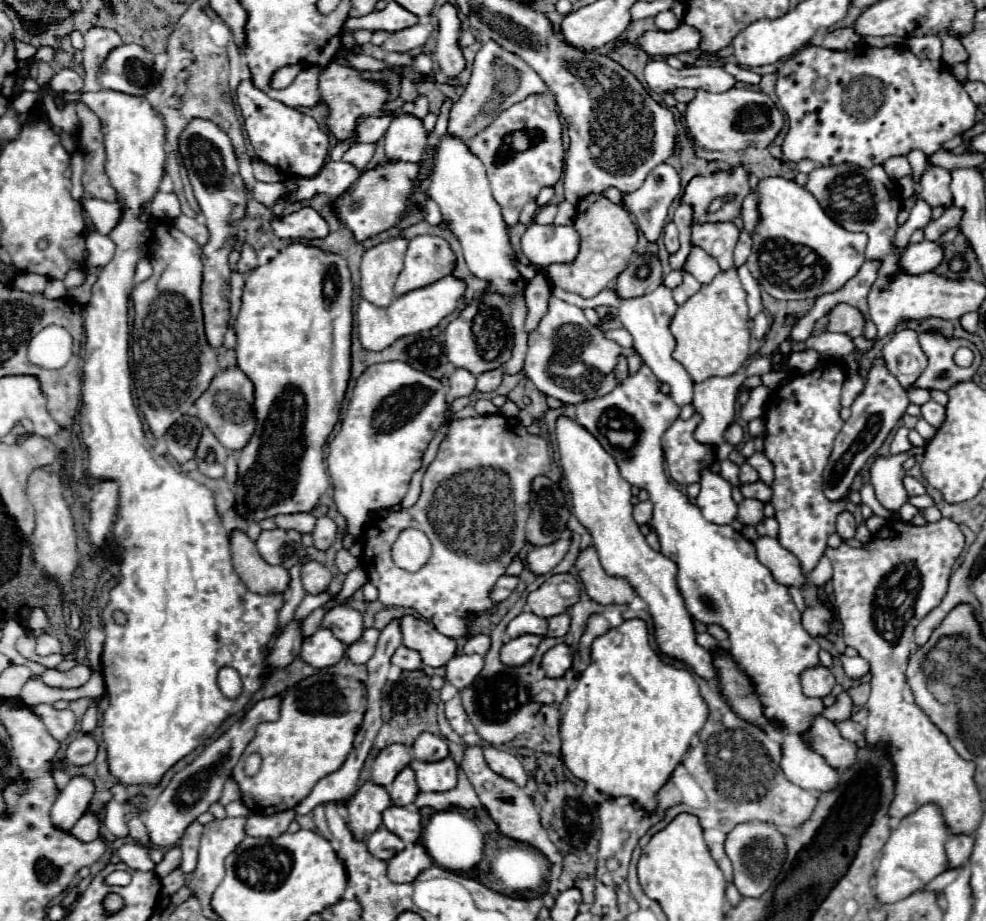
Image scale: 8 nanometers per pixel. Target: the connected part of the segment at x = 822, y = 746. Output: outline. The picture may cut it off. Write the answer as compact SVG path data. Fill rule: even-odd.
M821 714L813 718L809 730L803 734L803 742L809 746L809 750L823 756L825 762L833 768L849 768L857 758L857 746L845 740L837 726Z

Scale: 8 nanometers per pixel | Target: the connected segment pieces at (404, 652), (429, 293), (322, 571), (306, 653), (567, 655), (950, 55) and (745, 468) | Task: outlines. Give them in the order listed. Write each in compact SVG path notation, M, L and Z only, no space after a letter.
M399 646L397 652L393 654L391 662L395 666L399 666L401 670L421 670L421 666L423 666L421 656L417 654L417 650L409 650L407 646Z
M447 276L431 286L417 288L417 290L411 290L411 292L395 298L393 304L387 308L379 308L367 300L361 300L359 308L357 308L357 332L359 332L361 346L365 350L379 352L379 350L385 350L387 346L391 346L401 336L435 328L441 322L441 318L445 318L447 314L451 314L455 310L457 300L463 296L463 292L465 292L465 282L457 280L455 276Z
M305 562L301 568L301 580L309 594L327 592L331 578L333 578L331 572L319 562Z
M317 630L311 638L303 640L299 658L313 668L327 668L337 664L345 654L345 644L339 642L331 630Z
M557 644L545 652L541 666L549 678L561 678L571 668L571 648L567 644Z
M937 34L943 42L943 62L947 62L949 66L957 64L957 62L967 62L967 52L961 46L961 42L957 38L949 38L949 34Z
M745 462L745 464L741 464L739 480L741 480L741 484L751 484L751 482L757 482L757 480L759 480L759 474L757 474L755 468L751 468L751 466Z

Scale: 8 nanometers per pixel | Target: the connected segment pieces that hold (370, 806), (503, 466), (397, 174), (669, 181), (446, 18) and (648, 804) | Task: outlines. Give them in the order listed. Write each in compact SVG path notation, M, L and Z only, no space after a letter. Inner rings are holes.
M365 782L347 806L347 812L349 812L347 824L349 824L349 830L353 832L353 838L363 840L367 834L375 832L383 824L381 812L391 804L393 802L383 786Z
M489 414L453 420L445 440L437 450L437 456L423 474L423 490L417 504L407 510L395 510L385 518L373 516L369 520L369 526L365 526L361 560L363 570L367 568L369 582L379 590L379 602L383 606L413 608L441 634L463 638L469 628L469 612L485 614L495 608L489 592L495 586L497 578L505 574L505 568L511 564L511 560L525 546L525 522L531 510L531 484L533 478L547 476L549 468L551 460L545 438L539 434L529 434L527 428L517 422L517 418ZM405 528L417 528L425 532L433 544L433 554L429 562L415 574L401 570L391 560L391 544Z
M395 162L395 164L383 164L375 170L365 172L357 184L337 198L333 204L337 204L337 216L343 216L345 226L353 232L357 240L371 238L387 228L391 228L405 212L407 212L407 198L415 190L413 180L419 172L419 164L409 162Z
M661 164L651 170L639 190L621 194L623 208L637 218L649 242L657 242L667 220L669 206L681 194L681 178L673 166Z
M445 2L437 12L437 46L435 58L439 64L439 72L435 75L423 76L426 81L449 82L465 70L465 56L459 46L461 40L461 20L455 4Z
M633 618L633 620L625 620L621 626L617 628L609 628L605 634L601 634L599 638L595 638L595 642L591 644L591 666L587 666L585 672L581 672L581 676L575 680L575 686L573 690L567 694L567 706L565 706L565 712L563 712L563 718L559 722L559 736L561 736L561 752L563 752L563 762L565 766L577 776L581 778L583 782L589 782L593 784L599 792L603 794L613 794L615 798L619 796L635 796L635 802L639 802L647 812L653 812L655 810L655 796L659 792L659 788L669 780L671 772L681 764L687 748L689 748L689 742L693 738L693 734L697 734L705 720L707 720L707 704L705 700L701 698L699 694L699 686L697 682L693 680L693 676L685 670L685 668L675 668L673 664L665 664L661 660L661 656L651 648L649 644L649 630L647 630L647 624L639 618Z

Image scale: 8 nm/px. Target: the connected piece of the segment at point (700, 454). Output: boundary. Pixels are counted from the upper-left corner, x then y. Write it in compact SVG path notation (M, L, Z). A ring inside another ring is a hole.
M697 412L689 420L677 418L661 438L669 474L681 486L699 482L701 472L711 468L715 462L715 446L697 442L693 438L699 422L701 416Z

